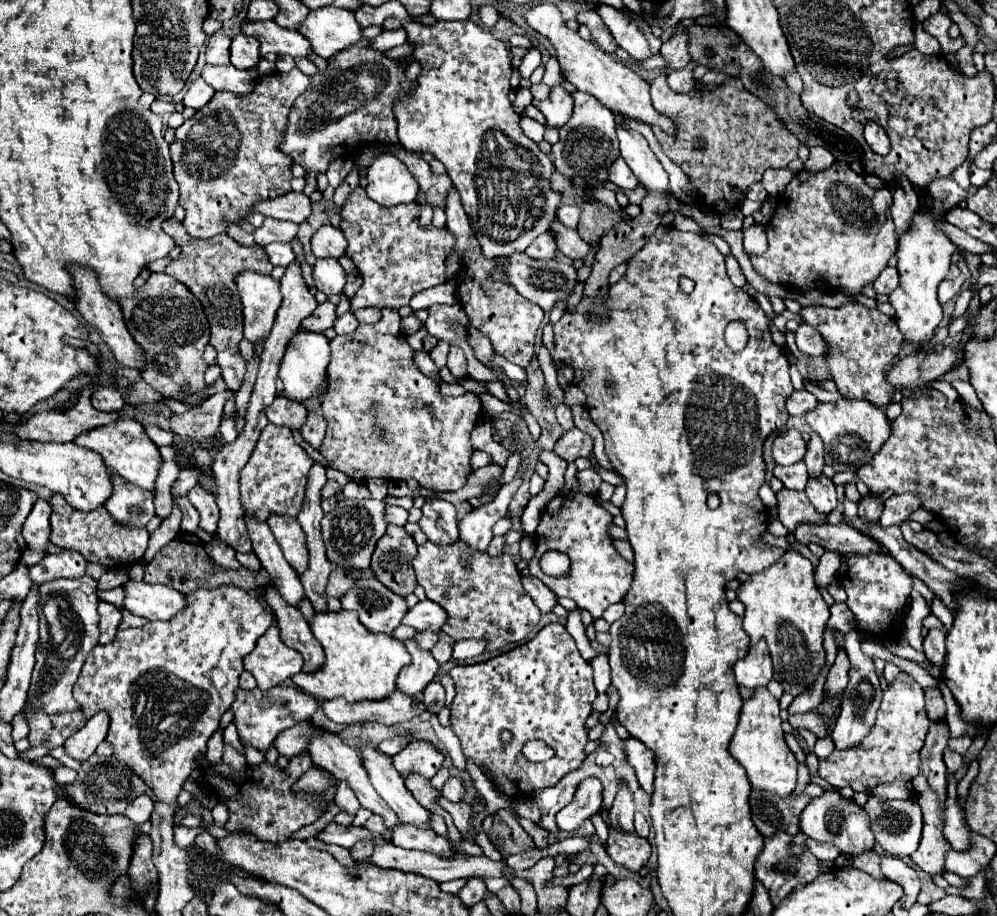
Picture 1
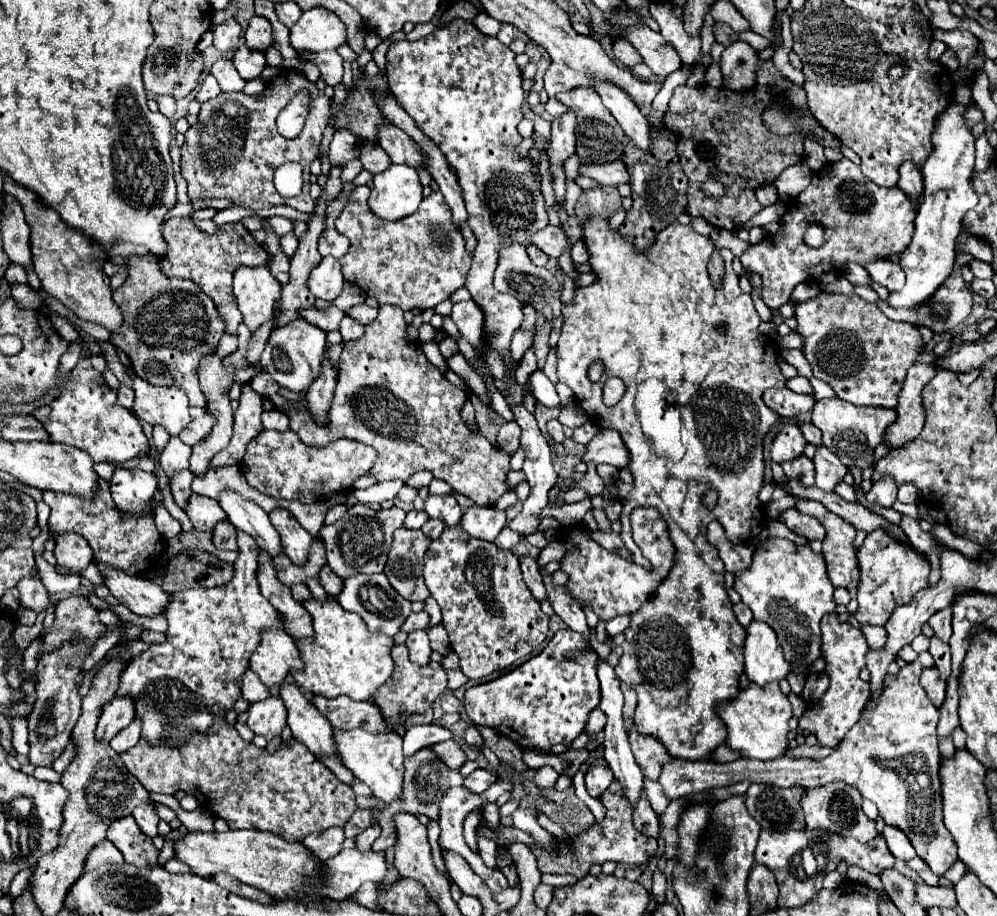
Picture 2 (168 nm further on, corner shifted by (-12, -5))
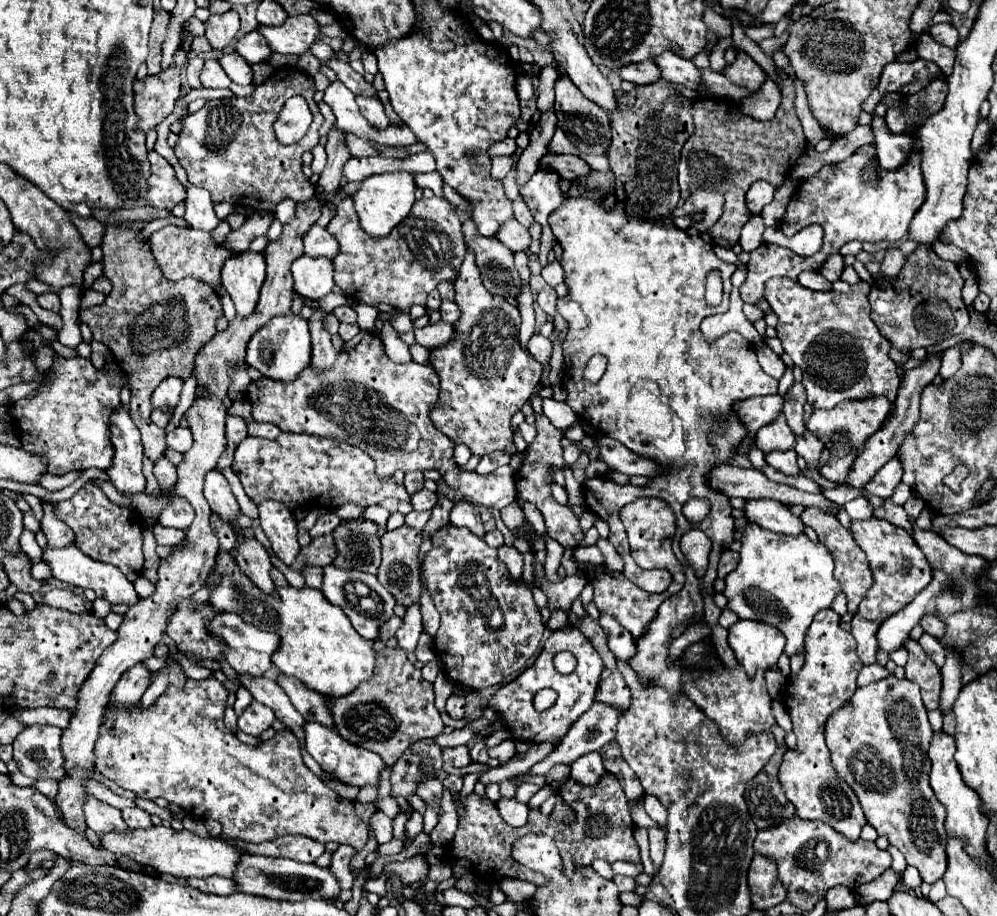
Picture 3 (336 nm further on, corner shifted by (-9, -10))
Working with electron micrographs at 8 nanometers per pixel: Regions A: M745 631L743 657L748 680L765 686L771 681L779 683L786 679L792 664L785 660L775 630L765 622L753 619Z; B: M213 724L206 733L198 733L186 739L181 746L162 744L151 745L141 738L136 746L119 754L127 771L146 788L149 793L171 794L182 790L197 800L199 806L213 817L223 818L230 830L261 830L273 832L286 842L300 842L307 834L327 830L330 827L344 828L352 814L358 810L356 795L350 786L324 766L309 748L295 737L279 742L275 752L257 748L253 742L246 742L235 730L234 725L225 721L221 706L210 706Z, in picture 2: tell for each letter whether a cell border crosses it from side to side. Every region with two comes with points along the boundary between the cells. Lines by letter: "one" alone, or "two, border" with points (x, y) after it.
A: one
B: one

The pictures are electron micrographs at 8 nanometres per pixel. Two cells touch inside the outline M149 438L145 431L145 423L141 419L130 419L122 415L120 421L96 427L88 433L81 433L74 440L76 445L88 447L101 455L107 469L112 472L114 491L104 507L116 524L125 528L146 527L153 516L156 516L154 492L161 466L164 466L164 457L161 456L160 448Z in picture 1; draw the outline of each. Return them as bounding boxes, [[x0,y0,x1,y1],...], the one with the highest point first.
[[74,415,164,492],[105,474,155,528]]

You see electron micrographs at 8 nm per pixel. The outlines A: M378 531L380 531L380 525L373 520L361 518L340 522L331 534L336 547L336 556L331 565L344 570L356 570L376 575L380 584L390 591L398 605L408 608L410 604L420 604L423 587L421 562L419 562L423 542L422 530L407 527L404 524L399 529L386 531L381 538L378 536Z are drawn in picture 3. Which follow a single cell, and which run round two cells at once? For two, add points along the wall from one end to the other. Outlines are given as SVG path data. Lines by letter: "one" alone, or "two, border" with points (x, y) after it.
A: two, border (380, 538), (381, 560), (377, 574)

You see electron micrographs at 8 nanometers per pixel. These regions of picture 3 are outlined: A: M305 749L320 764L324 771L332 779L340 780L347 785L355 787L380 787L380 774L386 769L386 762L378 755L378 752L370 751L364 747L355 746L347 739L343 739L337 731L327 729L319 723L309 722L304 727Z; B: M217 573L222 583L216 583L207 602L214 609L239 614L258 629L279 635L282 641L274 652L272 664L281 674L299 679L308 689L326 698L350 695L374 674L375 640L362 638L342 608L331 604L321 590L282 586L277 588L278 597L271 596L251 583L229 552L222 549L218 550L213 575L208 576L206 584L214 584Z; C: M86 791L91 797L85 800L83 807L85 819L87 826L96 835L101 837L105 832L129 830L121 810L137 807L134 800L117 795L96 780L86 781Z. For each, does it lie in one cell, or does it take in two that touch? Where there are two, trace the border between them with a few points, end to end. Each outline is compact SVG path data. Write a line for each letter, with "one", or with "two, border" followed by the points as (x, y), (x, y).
A: one
B: one
C: two, border (91, 796), (95, 796), (120, 810)

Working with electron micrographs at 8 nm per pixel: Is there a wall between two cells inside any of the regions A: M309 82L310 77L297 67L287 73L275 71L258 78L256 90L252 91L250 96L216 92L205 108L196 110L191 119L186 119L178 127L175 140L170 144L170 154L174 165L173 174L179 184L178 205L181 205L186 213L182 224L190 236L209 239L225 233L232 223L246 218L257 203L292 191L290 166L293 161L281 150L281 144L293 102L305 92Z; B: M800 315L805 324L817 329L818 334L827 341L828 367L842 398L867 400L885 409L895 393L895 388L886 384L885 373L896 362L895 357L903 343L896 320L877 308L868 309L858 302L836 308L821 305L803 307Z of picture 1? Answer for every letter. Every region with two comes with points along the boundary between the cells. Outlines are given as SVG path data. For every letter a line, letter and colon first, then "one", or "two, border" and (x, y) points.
A: one
B: one

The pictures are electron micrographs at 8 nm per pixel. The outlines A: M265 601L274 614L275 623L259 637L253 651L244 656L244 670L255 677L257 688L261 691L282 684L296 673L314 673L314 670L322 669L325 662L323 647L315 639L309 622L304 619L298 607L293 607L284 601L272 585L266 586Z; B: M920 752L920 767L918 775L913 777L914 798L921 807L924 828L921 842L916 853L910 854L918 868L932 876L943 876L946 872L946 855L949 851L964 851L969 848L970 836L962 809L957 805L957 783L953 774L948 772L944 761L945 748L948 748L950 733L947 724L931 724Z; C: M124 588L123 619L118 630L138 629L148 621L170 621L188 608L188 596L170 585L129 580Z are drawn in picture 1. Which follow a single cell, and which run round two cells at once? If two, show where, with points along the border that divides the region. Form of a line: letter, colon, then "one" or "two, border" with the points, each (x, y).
A: two, border (275, 623), (279, 629), (280, 638), (302, 656), (302, 671)
B: two, border (948, 772), (947, 799), (942, 833), (952, 849)
C: two, border (122, 608), (127, 608), (134, 614), (148, 620)

